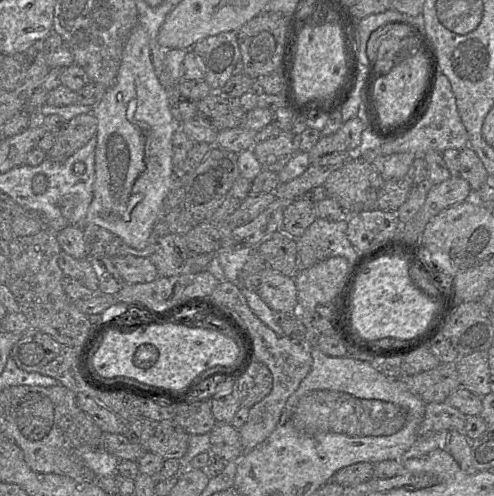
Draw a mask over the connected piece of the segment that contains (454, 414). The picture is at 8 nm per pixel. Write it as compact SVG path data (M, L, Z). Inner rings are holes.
M446 402L426 404L425 415L418 427L418 437L443 430L463 432L467 416Z

